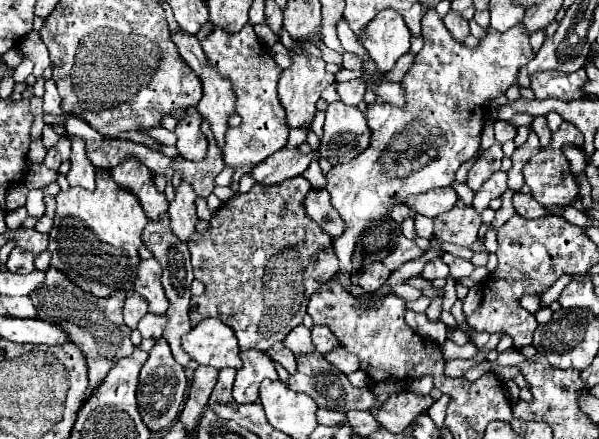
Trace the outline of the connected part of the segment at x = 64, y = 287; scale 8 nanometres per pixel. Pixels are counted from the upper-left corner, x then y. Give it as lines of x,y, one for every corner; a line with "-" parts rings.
52,267
46,271
44,283
30,295
32,303
38,307
38,317
40,319
50,319
56,323
62,323
66,331
70,331
70,337
74,343
84,351
86,361
88,361
88,373
90,373
90,391
102,381
106,371
122,359
130,357
132,351
136,349
130,341
130,329
122,321
122,307
126,295
110,295
106,299
94,297
80,287
74,287
66,275
60,271
54,271

